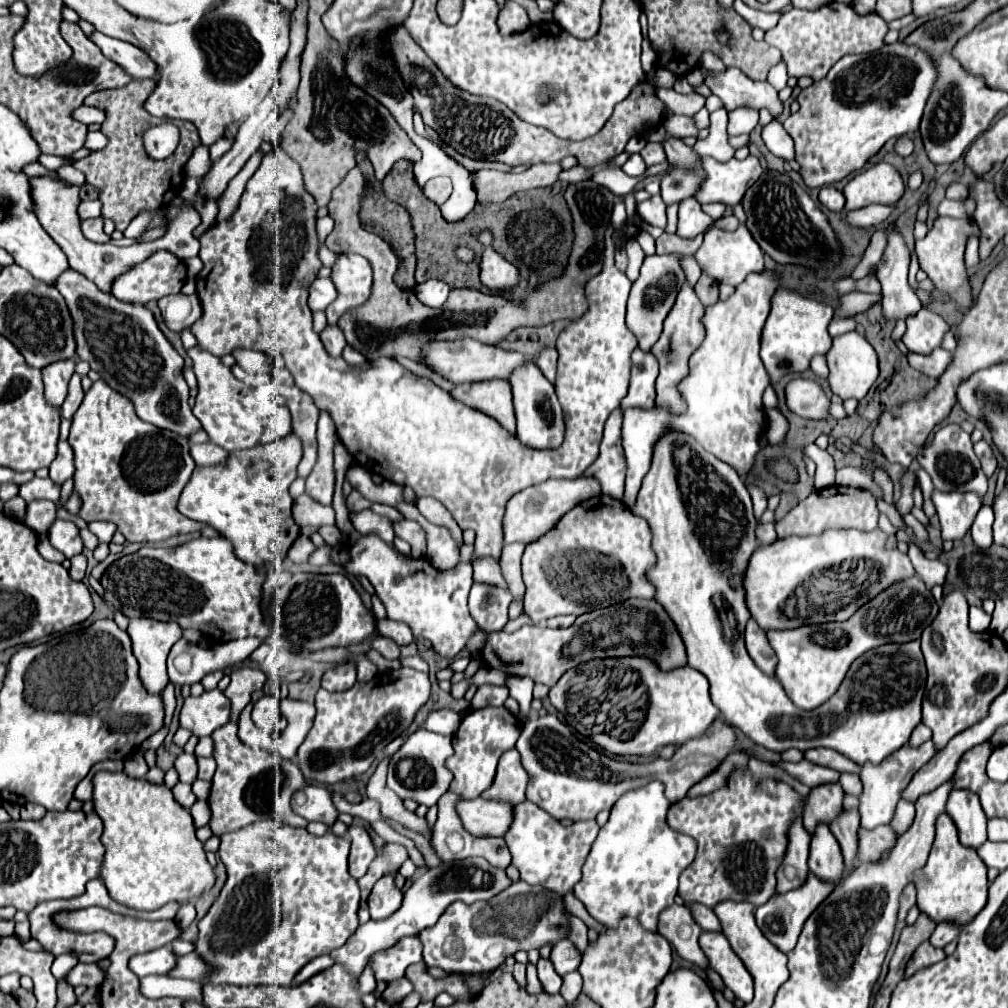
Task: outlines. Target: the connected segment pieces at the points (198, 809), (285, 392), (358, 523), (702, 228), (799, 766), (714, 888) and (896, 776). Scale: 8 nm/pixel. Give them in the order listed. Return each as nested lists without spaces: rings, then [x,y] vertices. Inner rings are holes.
[[[197,801],[191,811],[189,811],[195,819],[195,827],[203,827],[211,821],[211,809],[209,809],[209,803],[207,801]]]
[[[283,367],[275,369],[275,377],[273,377],[281,387],[279,393],[285,397],[287,407],[291,411],[291,429],[293,435],[299,437],[299,441],[303,443],[303,459],[297,467],[297,475],[299,477],[307,477],[313,469],[315,463],[315,455],[317,455],[317,439],[315,439],[315,427],[317,427],[317,419],[319,419],[319,409],[315,407],[311,395],[307,395],[305,391],[301,391],[293,379],[291,373]]]
[[[369,509],[361,511],[361,513],[353,513],[351,521],[355,525],[355,529],[361,535],[377,535],[381,541],[385,541],[389,547],[393,547],[393,529],[391,529],[391,521],[383,519],[379,515],[373,515]]]
[[[685,199],[679,203],[679,223],[677,235],[679,237],[697,237],[705,233],[713,225],[713,219],[701,211],[701,205],[695,199]]]
[[[801,759],[799,763],[787,763],[787,761],[775,761],[775,765],[779,765],[781,769],[785,769],[791,777],[799,779],[801,783],[815,787],[821,783],[829,783],[829,781],[839,781],[839,773],[815,763],[809,763],[807,759]]]
[[[749,771],[733,773],[729,785],[715,793],[673,803],[667,825],[697,841],[695,861],[679,877],[679,895],[705,907],[725,899],[749,901],[755,907],[767,903],[775,893],[775,871],[787,849],[789,823],[801,813],[803,797],[789,785],[771,779],[753,783]]]
[[[927,741],[917,749],[903,745],[899,751],[895,751],[895,755],[889,755],[887,759],[883,759],[883,763],[879,765],[865,763],[861,767],[859,777],[863,783],[863,791],[859,795],[859,815],[861,815],[863,829],[875,829],[877,825],[887,825],[893,819],[893,811],[895,811],[895,805],[899,803],[901,791],[907,787],[915,771],[919,771],[935,753],[937,751],[933,747],[933,741]]]

